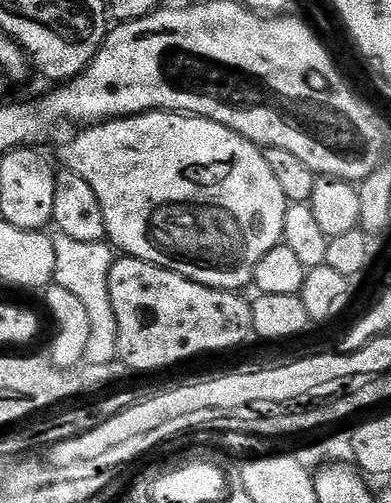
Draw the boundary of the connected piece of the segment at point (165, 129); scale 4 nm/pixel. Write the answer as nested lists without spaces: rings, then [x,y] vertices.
[[[157,111],[139,113],[137,117],[116,117],[112,121],[101,121],[99,125],[88,125],[79,131],[81,133],[74,134],[60,149],[60,157],[64,160],[63,168],[74,175],[82,175],[82,179],[86,179],[90,187],[94,187],[94,195],[98,195],[98,203],[102,203],[102,215],[106,215],[107,240],[121,254],[137,257],[146,263],[154,263],[158,267],[182,275],[188,281],[202,283],[206,287],[240,291],[243,290],[243,285],[246,287],[252,285],[254,267],[258,267],[258,259],[262,259],[266,251],[283,242],[282,223],[286,223],[286,211],[290,202],[286,199],[286,195],[282,195],[282,186],[278,184],[278,179],[274,179],[270,163],[266,163],[264,149],[255,145],[253,141],[247,141],[230,127],[187,113]]]

